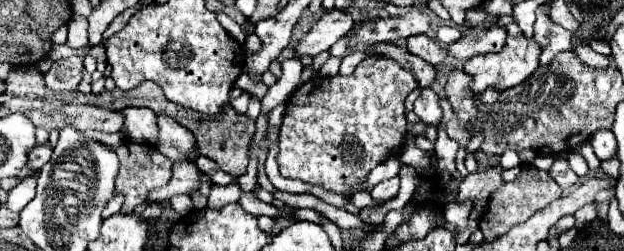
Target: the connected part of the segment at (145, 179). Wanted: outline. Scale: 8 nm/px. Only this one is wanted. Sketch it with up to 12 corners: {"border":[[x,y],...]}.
{"border":[[123,141],[115,195],[119,213],[147,203],[172,178],[173,162],[145,143]]}

